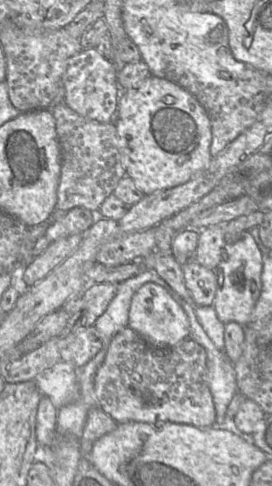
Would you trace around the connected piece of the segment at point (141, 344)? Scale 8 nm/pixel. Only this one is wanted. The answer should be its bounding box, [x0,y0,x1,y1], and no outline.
[94,327,216,428]

